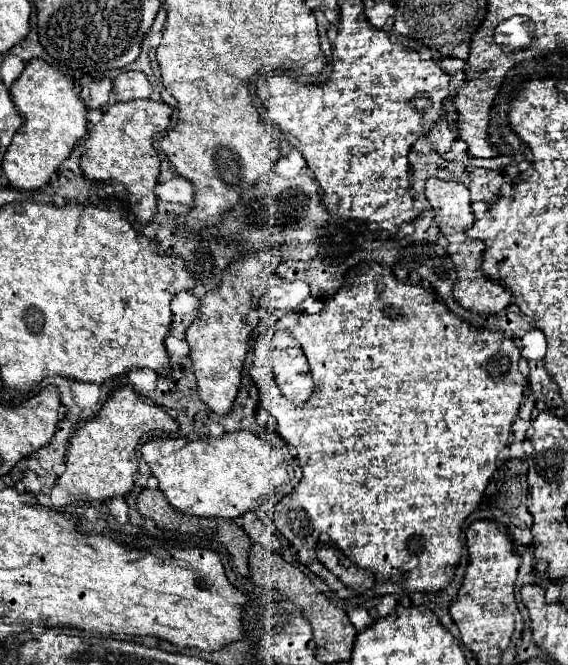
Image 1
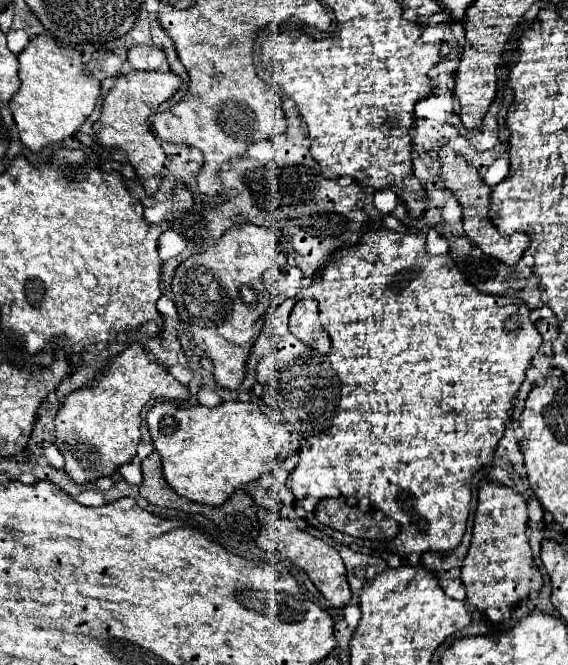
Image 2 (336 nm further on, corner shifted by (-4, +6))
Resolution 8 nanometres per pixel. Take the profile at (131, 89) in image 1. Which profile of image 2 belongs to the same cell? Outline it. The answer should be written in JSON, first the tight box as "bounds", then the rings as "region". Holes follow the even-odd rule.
{"bounds":[129,45,169,71],"region":[[[135,45],[129,49],[129,65],[137,71],[169,71],[165,53],[153,45]]]}

